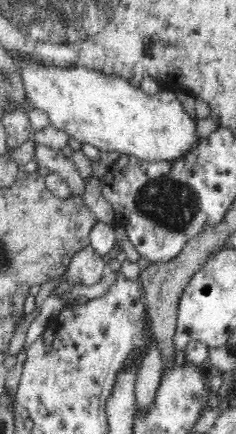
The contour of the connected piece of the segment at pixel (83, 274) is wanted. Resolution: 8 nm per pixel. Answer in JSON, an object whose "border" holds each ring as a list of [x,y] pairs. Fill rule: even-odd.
{"border":[[[89,244],[74,255],[64,274],[66,281],[63,282],[73,285],[93,285],[107,272],[106,265],[106,258]]]}

